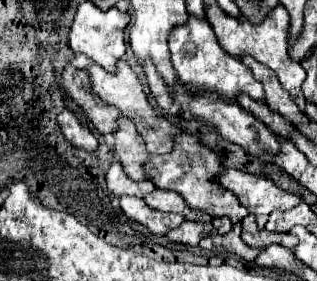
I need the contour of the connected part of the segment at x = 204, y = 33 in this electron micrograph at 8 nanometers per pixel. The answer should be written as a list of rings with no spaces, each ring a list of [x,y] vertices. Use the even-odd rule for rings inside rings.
[[[190,16],[186,24],[174,26],[168,36],[168,44],[170,44],[170,52],[172,52],[174,70],[186,86],[218,90],[222,94],[222,98],[226,98],[226,100],[236,100],[238,92],[248,92],[250,98],[254,98],[254,100],[264,98],[262,84],[258,80],[254,80],[250,68],[246,68],[238,58],[224,52],[224,48],[220,46],[220,42],[206,18]]]

